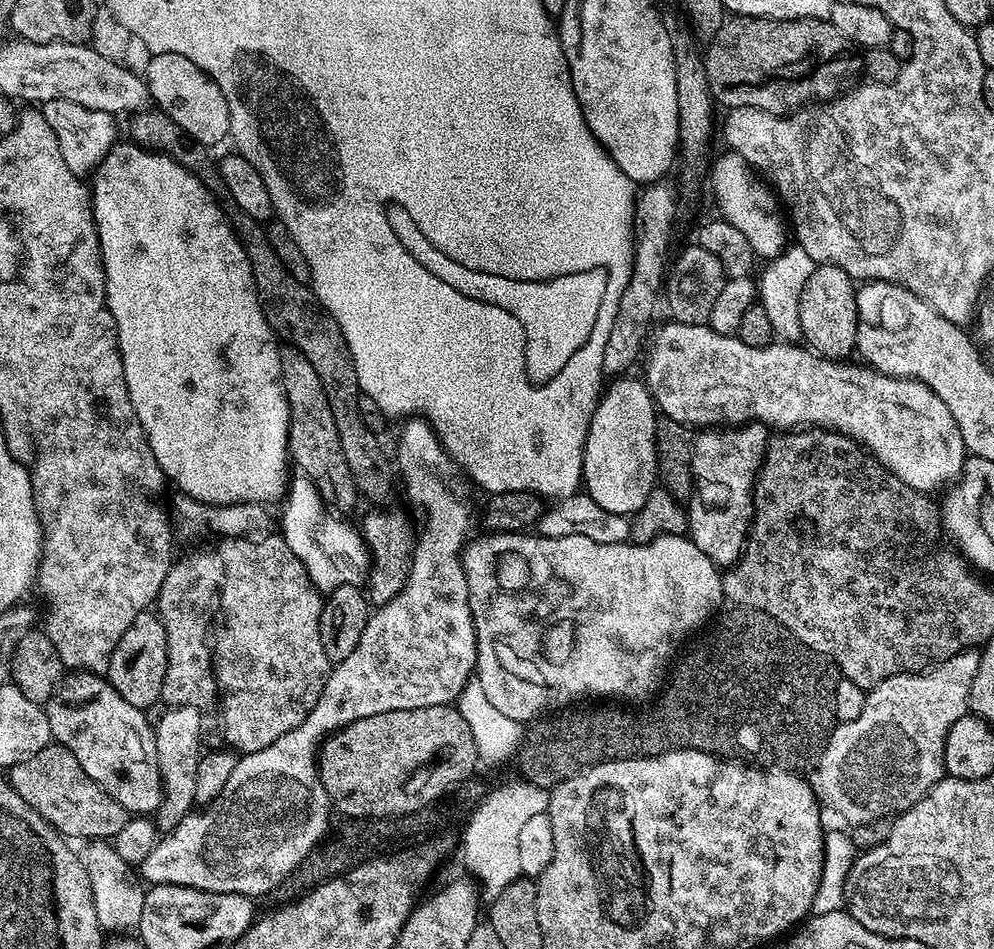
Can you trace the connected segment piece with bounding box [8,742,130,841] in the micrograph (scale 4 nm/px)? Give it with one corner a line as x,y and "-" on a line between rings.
58,743
48,744
38,754
24,759
8,770
8,781
18,795
61,836
84,836
89,841
114,838
126,826
128,811
110,798
80,769
80,763

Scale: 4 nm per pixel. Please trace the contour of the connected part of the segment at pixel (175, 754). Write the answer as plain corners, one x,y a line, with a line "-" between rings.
168,706
163,709
160,721
155,721
156,749
158,750
158,766
160,780
164,784
164,797
160,807
154,813
154,820
161,829
167,830
178,826
182,818
193,811
197,803
196,771
202,755
200,748
200,716
195,708
187,706

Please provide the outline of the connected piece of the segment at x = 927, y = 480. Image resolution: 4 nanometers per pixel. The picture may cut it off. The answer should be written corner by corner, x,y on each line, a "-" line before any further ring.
667,322
659,328
659,326
651,329
650,335
646,341
646,347
642,353
642,365
644,364
644,373
642,379
648,386
649,392
652,394
653,400
656,402
657,409
667,419
678,422
679,424
687,424
696,430
704,430
709,426
739,426
749,422
758,424
767,424
772,430
804,430
811,426
816,430
827,430
830,432
842,433
843,436
850,437
853,441
860,444
885,469
894,473
902,482
905,482
912,489
930,494
934,490
955,483
956,480
963,475
964,464
968,459
968,451
964,441
962,441
961,430
954,421
954,416
950,412
950,408
946,406
942,398
938,394
934,394
932,390
920,380
902,379
897,376
883,375
876,371
875,368
867,366
859,366
855,368
851,362
837,362
835,360
824,359
823,356
817,355
816,352
809,350
807,347
797,346
792,342
773,342
765,348
755,348
748,346
742,342
737,335
727,336
726,334
718,334
713,328
707,324
677,324
675,322

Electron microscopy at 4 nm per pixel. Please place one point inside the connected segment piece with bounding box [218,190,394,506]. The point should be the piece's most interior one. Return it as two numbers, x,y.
294,313

